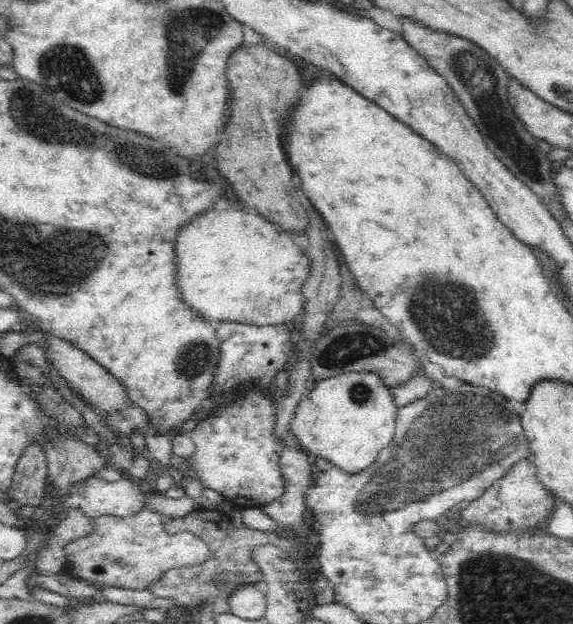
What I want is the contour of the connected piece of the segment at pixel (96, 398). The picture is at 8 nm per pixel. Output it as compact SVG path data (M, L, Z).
M47 332L46 334L49 336L47 350L44 351L47 361L52 363L65 381L78 390L80 395L102 409L102 411L106 411L106 413L114 413L118 409L124 409L127 404L129 405L126 386L120 382L120 379L110 374L104 366L100 365L84 350L72 345L65 339L58 338Z

